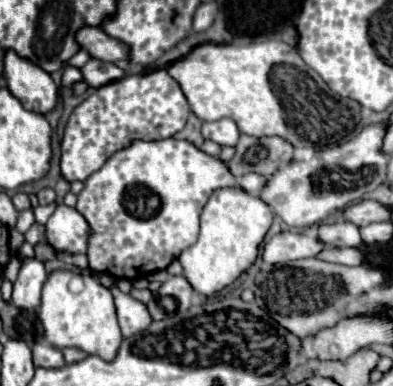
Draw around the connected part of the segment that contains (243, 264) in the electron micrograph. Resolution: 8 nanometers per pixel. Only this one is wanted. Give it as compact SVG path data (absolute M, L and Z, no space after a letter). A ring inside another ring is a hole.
M240 188L216 190L200 214L200 236L196 244L178 256L190 286L194 286L194 290L204 296L212 296L230 286L256 262L260 244L272 226L272 218L272 208L258 196L252 196Z

